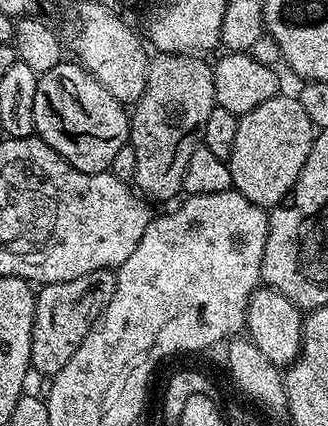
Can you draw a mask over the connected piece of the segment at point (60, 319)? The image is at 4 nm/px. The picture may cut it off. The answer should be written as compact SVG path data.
M112 271L83 274L83 278L71 278L71 282L55 282L44 285L36 293L33 333L31 334L32 371L53 374L63 370L71 362L71 354L79 350L83 338L93 329L105 305L113 296L117 277Z

